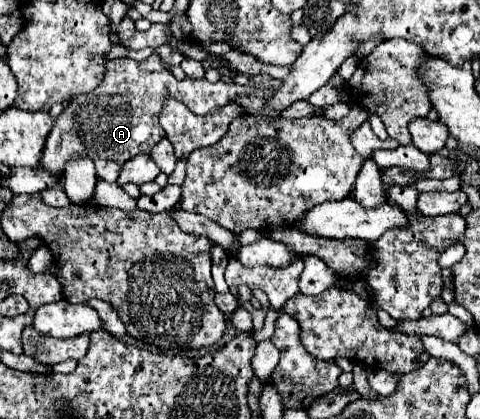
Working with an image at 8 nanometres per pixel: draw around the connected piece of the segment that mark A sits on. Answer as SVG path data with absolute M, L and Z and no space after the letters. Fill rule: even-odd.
M153 53L145 61L111 59L107 61L107 73L99 89L95 89L95 93L85 93L83 97L77 97L57 117L47 137L37 169L63 177L65 165L71 157L89 157L93 161L97 157L103 157L123 165L131 157L149 155L155 143L159 143L165 137L163 127L159 125L161 101L165 95L175 97L195 113L207 115L211 111L219 111L229 103L235 103L237 97L255 95L263 99L269 97L273 91L275 91L273 87L263 89L263 87L237 85L231 81L209 83L207 79L191 79L191 77L179 81L161 65L157 53Z

